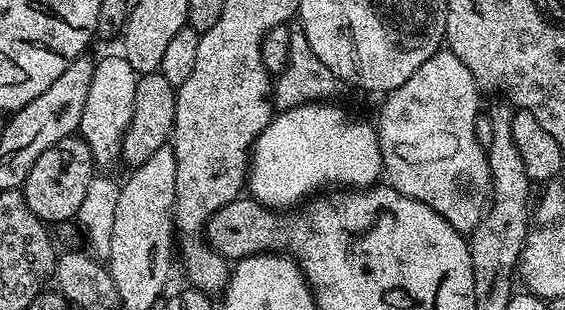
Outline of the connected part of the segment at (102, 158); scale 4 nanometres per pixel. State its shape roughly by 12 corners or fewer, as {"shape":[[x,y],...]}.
{"shape":[[125,55],[94,65],[80,135],[95,165],[119,163],[139,73]]}

